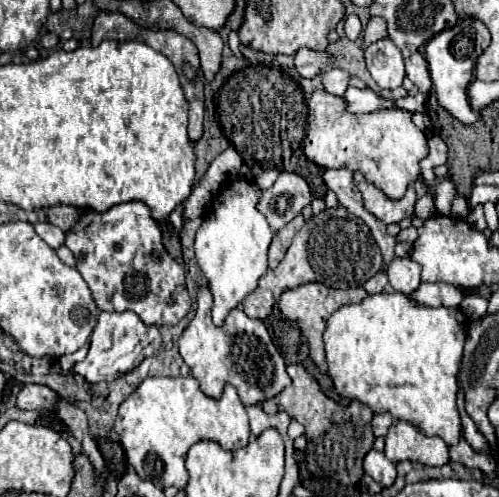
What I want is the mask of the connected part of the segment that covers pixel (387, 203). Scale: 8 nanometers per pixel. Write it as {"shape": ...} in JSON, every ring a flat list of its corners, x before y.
{"shape":[[360,171,354,173,354,183,362,191,364,197,364,207,376,215,382,223,400,223,406,217,414,215,414,205,416,201,426,193,426,183,424,179,416,179,408,185,406,195,402,199,388,199,374,183,368,183]]}

